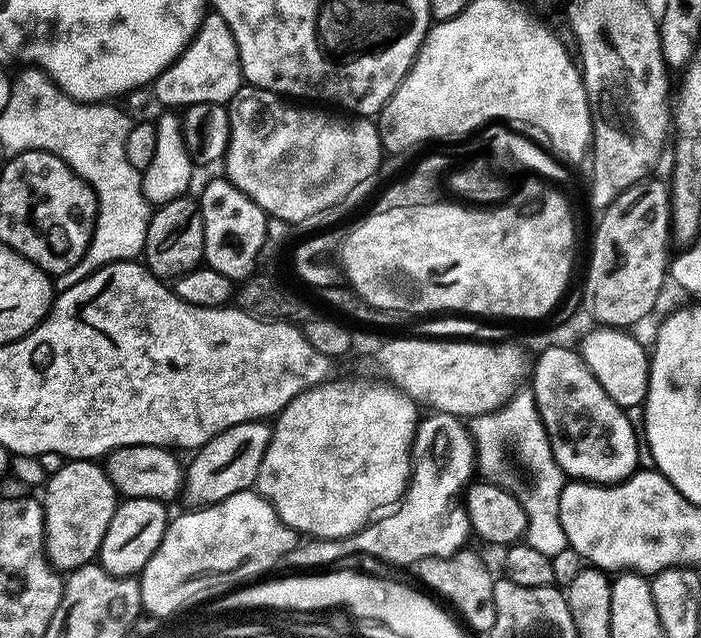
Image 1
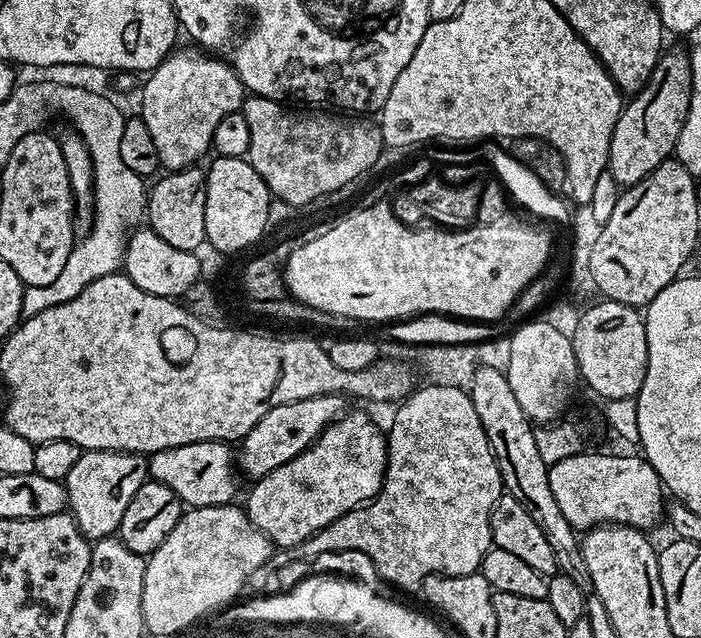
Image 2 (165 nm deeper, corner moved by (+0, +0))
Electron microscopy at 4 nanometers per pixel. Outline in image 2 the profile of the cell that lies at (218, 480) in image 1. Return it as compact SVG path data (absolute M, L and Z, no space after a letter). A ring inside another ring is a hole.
M311 396L298 402L286 402L274 406L274 410L266 413L261 420L244 435L238 444L238 468L241 473L249 476L249 481L255 482L270 474L283 464L289 464L298 454L302 454L318 439L334 421L345 415L345 397Z

